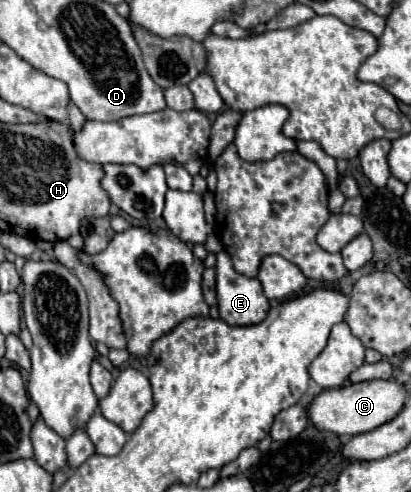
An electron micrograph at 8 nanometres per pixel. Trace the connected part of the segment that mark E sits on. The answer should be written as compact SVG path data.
M225 251L217 253L217 307L219 307L219 317L229 323L229 325L253 325L265 319L269 311L269 299L263 295L259 279L245 277L237 273L231 265L231 259Z

